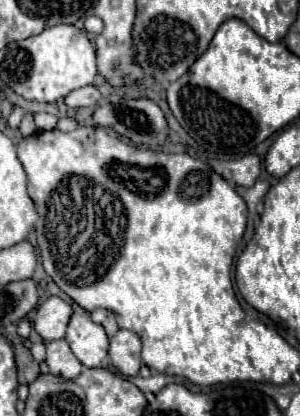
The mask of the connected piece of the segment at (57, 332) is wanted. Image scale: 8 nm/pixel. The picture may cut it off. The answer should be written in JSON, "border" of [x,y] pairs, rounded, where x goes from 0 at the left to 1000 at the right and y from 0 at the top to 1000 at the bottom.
{"border":[[[167,714],[127,738],[113,791],[147,820],[207,815],[220,800],[233,757],[240,757],[240,738],[227,728],[213,728],[200,714]]]}

